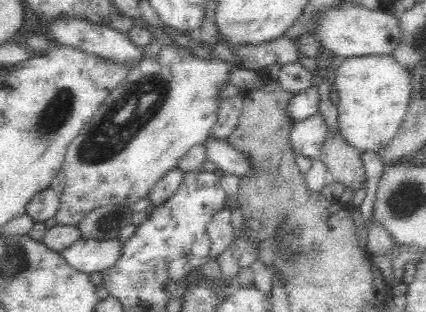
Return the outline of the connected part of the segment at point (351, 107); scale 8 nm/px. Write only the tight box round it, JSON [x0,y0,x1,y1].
[333,54,410,153]

